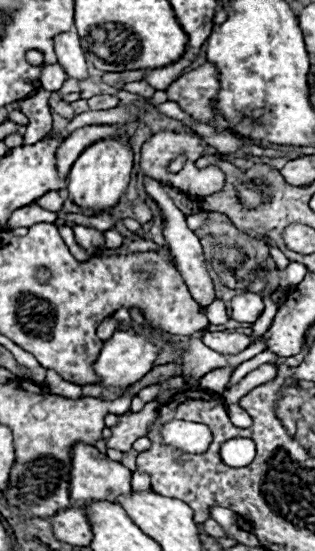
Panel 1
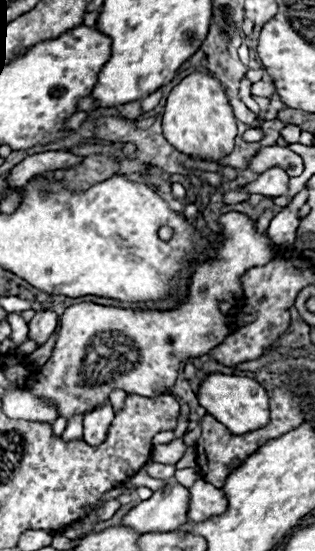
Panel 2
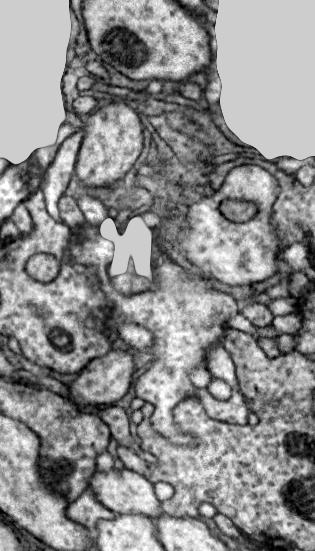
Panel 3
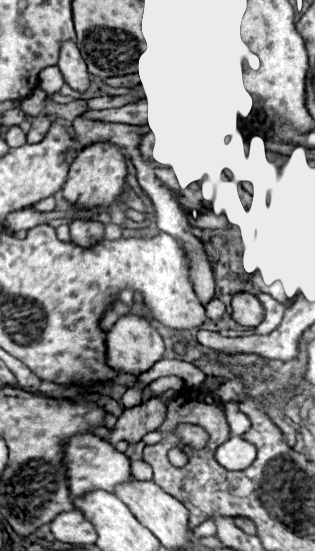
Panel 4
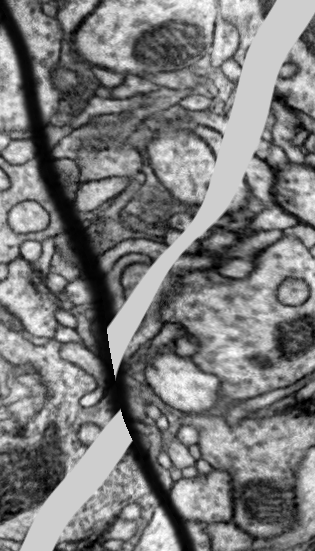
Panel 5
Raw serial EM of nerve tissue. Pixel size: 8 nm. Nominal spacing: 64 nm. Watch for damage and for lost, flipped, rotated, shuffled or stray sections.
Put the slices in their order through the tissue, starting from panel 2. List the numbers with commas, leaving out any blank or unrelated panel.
2, 3, 5, 1, 4

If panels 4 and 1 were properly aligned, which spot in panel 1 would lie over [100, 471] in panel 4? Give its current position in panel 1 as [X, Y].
[94, 476]

